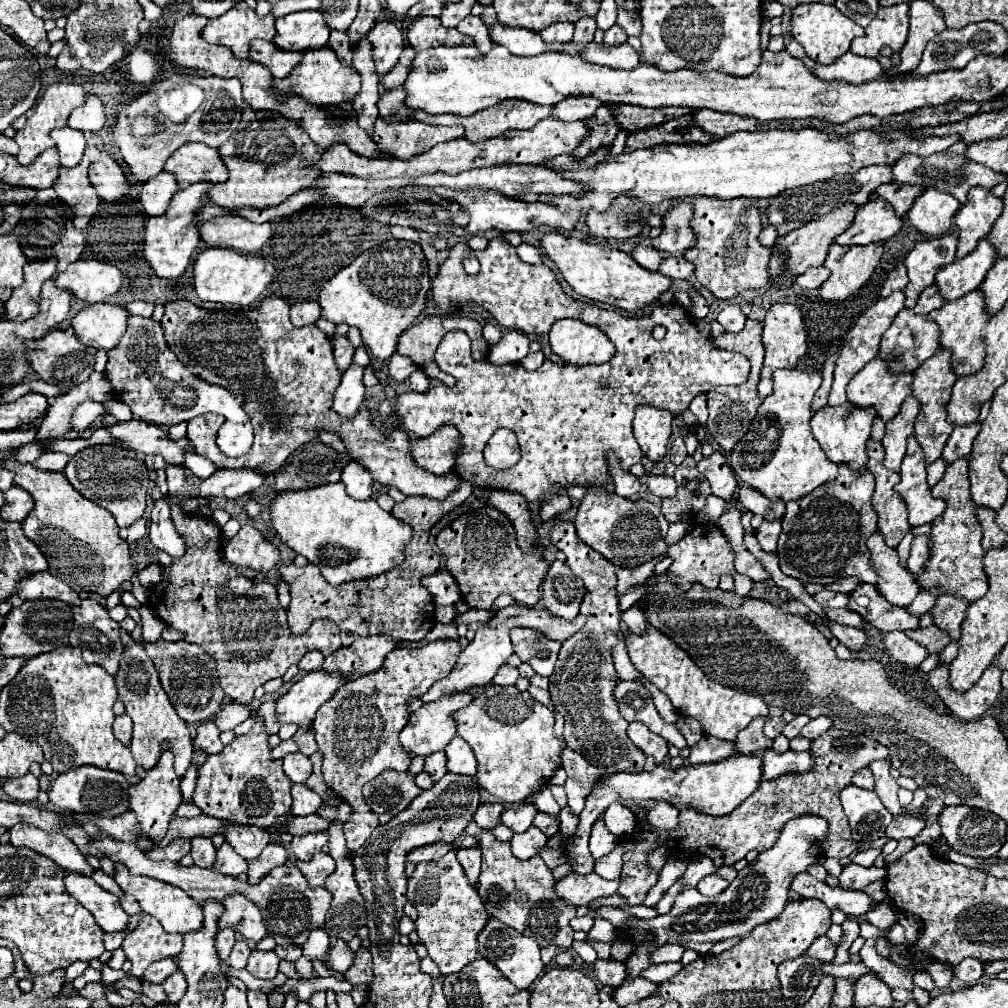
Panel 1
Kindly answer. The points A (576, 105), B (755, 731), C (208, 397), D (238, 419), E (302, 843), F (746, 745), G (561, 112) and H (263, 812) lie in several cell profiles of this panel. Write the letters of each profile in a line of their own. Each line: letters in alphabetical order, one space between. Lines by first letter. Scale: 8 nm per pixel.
A G
B F
C D
E
H

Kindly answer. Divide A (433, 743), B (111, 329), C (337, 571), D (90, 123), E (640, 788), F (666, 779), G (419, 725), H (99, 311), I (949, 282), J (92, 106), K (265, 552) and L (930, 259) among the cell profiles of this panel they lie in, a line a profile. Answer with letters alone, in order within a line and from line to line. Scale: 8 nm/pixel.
A G
B H
C
D J
E F
I
K
L

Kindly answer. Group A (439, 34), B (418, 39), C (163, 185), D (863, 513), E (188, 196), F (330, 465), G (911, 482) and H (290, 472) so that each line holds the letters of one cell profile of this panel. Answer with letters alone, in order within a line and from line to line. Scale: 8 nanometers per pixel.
A B
C
D
E
F H
G

